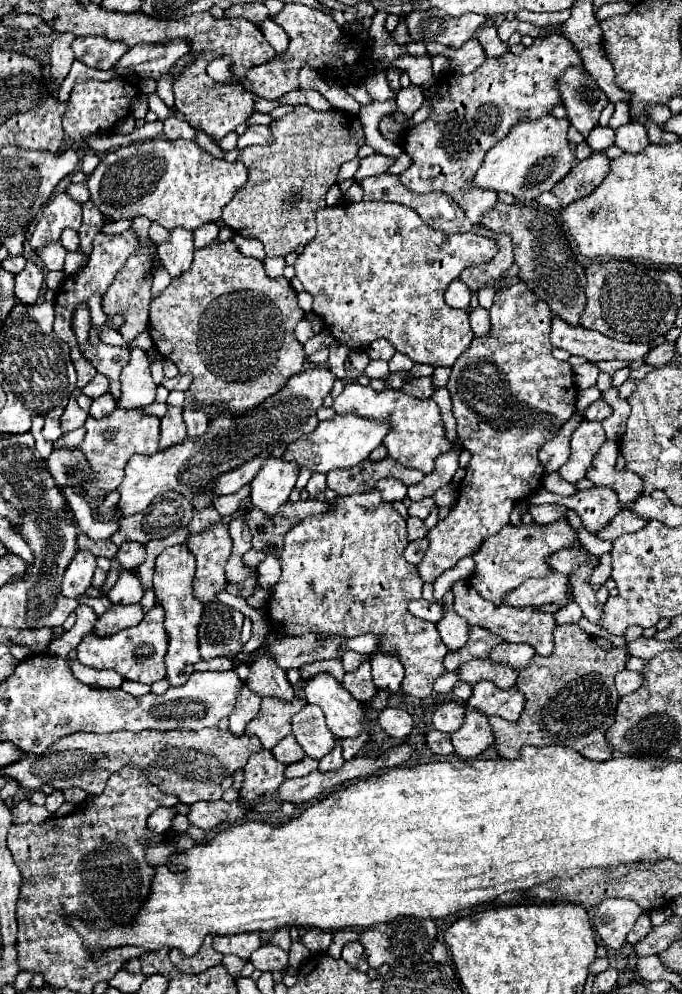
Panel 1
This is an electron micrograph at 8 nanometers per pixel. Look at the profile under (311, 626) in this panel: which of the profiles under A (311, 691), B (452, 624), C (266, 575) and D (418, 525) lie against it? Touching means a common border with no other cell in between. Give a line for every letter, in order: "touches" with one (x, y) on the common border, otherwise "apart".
A: apart
B: touches (441, 638)
C: touches (280, 574)
D: touches (406, 530)

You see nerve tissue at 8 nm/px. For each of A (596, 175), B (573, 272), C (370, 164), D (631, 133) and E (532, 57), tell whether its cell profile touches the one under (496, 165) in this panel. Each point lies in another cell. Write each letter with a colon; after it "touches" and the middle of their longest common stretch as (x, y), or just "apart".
A: touches (562, 178)
B: touches (525, 202)
C: apart
D: apart
E: touches (494, 146)

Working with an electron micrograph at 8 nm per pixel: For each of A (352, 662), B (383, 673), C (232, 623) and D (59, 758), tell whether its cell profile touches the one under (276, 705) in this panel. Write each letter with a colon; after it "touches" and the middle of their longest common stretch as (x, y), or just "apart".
A: apart
B: apart
C: apart
D: touches (255, 736)

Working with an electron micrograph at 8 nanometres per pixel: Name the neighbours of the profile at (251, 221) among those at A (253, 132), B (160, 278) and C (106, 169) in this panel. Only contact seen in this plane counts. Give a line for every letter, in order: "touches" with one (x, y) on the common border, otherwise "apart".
A: touches (261, 144)
B: apart
C: touches (239, 189)

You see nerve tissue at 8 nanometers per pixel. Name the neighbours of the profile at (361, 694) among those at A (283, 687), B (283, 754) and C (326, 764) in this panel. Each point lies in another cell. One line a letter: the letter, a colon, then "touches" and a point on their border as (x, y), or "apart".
A: apart
B: apart
C: apart

